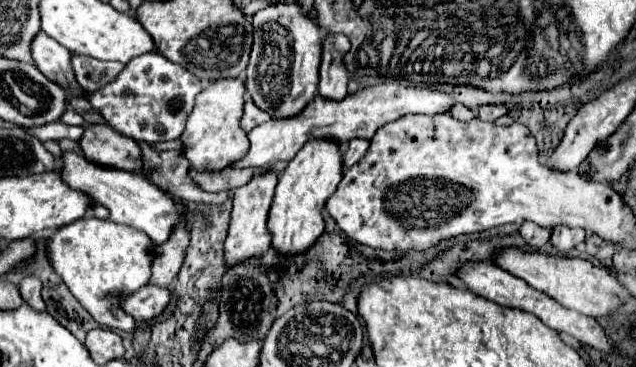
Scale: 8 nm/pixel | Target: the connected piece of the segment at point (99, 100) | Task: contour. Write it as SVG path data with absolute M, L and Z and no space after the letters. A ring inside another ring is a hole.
M145 54L133 58L123 72L97 92L89 92L89 102L99 110L109 126L133 140L161 142L175 140L183 134L187 116L195 106L195 96L201 92L201 82L195 74L189 74L183 66L177 66L163 58L161 54Z

